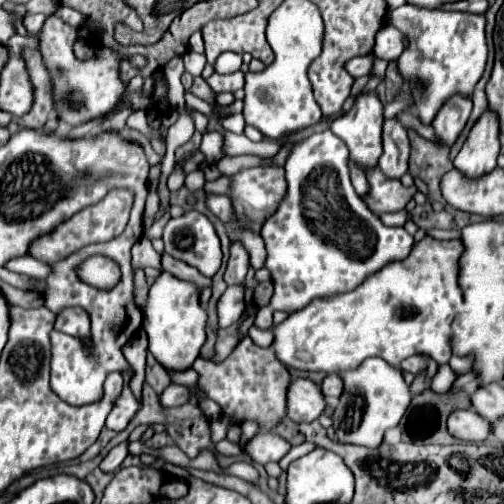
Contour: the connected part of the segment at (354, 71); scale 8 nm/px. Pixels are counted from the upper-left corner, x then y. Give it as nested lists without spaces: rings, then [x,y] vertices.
[[[368,54],[368,56],[356,56],[356,58],[350,58],[346,62],[346,70],[354,76],[354,78],[360,78],[360,76],[368,76],[370,70],[372,70],[372,62],[374,58]]]

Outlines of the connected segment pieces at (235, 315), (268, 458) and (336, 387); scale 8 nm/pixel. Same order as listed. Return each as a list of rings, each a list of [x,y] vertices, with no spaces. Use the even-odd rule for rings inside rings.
[[[242,284],[228,286],[228,290],[224,292],[224,296],[218,302],[218,322],[220,322],[220,328],[226,328],[226,326],[234,324],[242,316],[244,310],[246,310],[244,286]]]
[[[258,432],[244,446],[244,452],[258,464],[278,462],[288,450],[290,450],[290,444],[286,440],[282,440],[280,436],[270,434],[270,432]]]
[[[328,374],[324,380],[322,380],[322,394],[324,396],[340,396],[342,394],[342,380],[338,380],[338,376],[334,374]]]

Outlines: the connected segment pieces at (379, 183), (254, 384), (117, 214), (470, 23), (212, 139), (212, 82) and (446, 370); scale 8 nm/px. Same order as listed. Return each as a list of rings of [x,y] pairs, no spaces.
[[[378,166],[368,168],[366,178],[368,178],[370,190],[362,200],[374,212],[374,216],[404,210],[404,206],[410,202],[410,198],[417,191],[415,185],[407,188],[402,186],[400,180],[396,180],[396,178],[392,180],[392,178],[384,176],[384,172]]]
[[[244,336],[224,362],[206,362],[198,358],[192,368],[198,372],[200,392],[218,402],[222,412],[238,418],[238,422],[256,420],[260,430],[272,430],[274,424],[286,418],[286,388],[292,378],[272,348],[258,348],[250,336]]]
[[[126,188],[110,190],[98,204],[92,204],[92,206],[80,210],[70,220],[62,222],[52,234],[34,240],[34,244],[30,248],[30,256],[32,258],[38,258],[42,262],[58,262],[64,256],[68,256],[68,254],[84,248],[86,244],[112,240],[114,236],[118,236],[124,230],[124,226],[128,222],[130,208],[132,208],[132,200],[134,200],[134,194],[130,190],[126,190]]]
[[[406,2],[396,10],[388,10],[386,16],[388,24],[396,26],[408,40],[402,56],[398,58],[398,70],[416,94],[416,108],[424,124],[434,120],[434,114],[450,94],[472,96],[472,90],[482,78],[488,60],[484,36],[486,18],[482,14],[424,10]]]
[[[208,132],[202,136],[202,144],[200,144],[200,152],[206,156],[206,162],[208,164],[214,164],[218,160],[222,160],[226,154],[224,154],[224,140],[222,140],[222,134],[218,132]]]
[[[238,71],[232,74],[214,73],[206,82],[216,92],[235,92],[242,89],[245,84],[244,73]]]
[[[442,364],[440,370],[438,370],[438,374],[432,378],[430,388],[434,388],[434,392],[446,392],[446,390],[452,388],[452,384],[454,384],[456,378],[458,378],[458,374],[448,364]]]

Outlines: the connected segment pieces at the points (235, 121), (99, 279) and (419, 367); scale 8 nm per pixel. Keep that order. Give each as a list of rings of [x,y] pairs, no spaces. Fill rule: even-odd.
[[[236,112],[236,114],[232,114],[232,116],[226,116],[226,118],[220,120],[220,126],[222,126],[224,130],[234,132],[234,134],[242,134],[242,130],[244,130],[244,116],[242,116],[240,112]]]
[[[90,256],[78,264],[76,274],[82,282],[98,290],[110,290],[120,282],[120,268],[106,256]]]
[[[414,354],[414,356],[406,358],[406,360],[400,364],[400,368],[406,370],[406,372],[412,372],[412,374],[418,374],[418,372],[422,372],[422,370],[428,368],[428,358],[426,358],[424,354]]]

